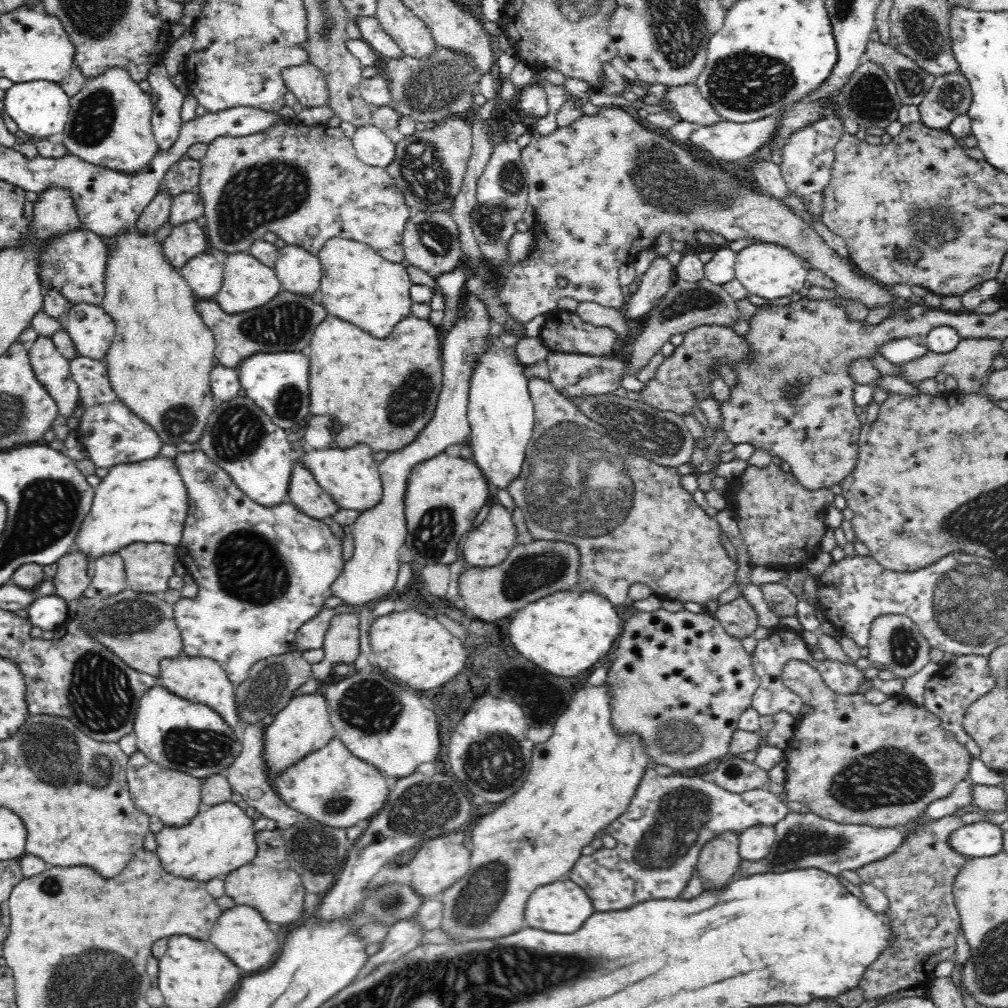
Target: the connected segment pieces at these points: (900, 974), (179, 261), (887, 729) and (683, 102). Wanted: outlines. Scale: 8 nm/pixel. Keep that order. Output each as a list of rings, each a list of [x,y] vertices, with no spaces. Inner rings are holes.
[[[952,815],[924,824],[918,832],[912,827],[913,832],[896,852],[855,870],[861,882],[876,887],[890,901],[887,922],[892,930],[891,947],[880,953],[880,958],[864,972],[864,978],[860,980],[864,998],[884,998],[904,988],[929,986],[936,966],[955,959],[960,913],[954,904],[953,885],[968,858],[956,853],[949,839],[963,825],[962,817]],[[926,916],[936,918],[935,928],[924,925]]]
[[[195,220],[177,224],[163,241],[162,251],[170,265],[181,269],[185,262],[209,248],[205,229]]]
[[[788,661],[784,665],[782,678],[784,684],[792,692],[800,695],[803,704],[812,708],[810,712],[806,712],[802,718],[796,721],[792,740],[788,742],[787,748],[783,750],[784,762],[787,762],[785,792],[788,801],[800,802],[800,804],[807,806],[810,812],[839,824],[864,825],[873,828],[896,828],[907,825],[914,819],[921,817],[931,802],[948,796],[961,780],[966,779],[966,774],[970,770],[970,758],[973,758],[973,756],[968,752],[966,746],[954,739],[952,733],[944,729],[940,718],[936,714],[932,714],[926,707],[899,702],[893,699],[892,696],[888,696],[881,704],[872,704],[866,701],[864,695],[860,693],[855,695],[838,694],[826,686],[822,675],[810,663],[804,661]]]
[[[694,83],[678,86],[666,86],[667,98],[674,105],[681,120],[692,122],[696,127],[712,126],[723,120],[714,107],[700,94]]]

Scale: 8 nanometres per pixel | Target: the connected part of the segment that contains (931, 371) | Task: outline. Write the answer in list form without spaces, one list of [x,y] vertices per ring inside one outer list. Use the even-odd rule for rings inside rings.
[[[994,338],[961,339],[956,350],[948,354],[928,351],[924,356],[903,363],[902,380],[916,387],[921,381],[934,379],[938,374],[950,375],[958,381],[958,391],[965,394],[980,393],[982,379],[992,366],[996,356],[1002,356],[1002,341]]]

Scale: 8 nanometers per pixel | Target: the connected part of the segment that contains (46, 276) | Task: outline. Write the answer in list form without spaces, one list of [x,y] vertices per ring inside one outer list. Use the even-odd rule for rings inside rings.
[[[76,229],[51,238],[39,254],[40,278],[44,288],[57,288],[72,305],[100,305],[104,298],[107,246],[95,232]]]

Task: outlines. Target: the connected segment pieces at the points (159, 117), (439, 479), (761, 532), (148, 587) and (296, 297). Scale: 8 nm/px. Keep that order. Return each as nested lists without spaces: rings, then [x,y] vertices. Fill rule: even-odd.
[[[158,64],[158,66],[151,68],[147,80],[151,86],[151,95],[157,96],[157,101],[155,102],[151,116],[151,127],[159,150],[166,152],[165,150],[168,150],[176,142],[180,132],[180,126],[184,123],[180,112],[182,112],[182,102],[184,102],[185,96],[184,93],[170,81],[168,70],[166,70],[164,64]]]
[[[440,453],[430,460],[419,462],[409,473],[407,490],[405,491],[405,519],[407,522],[406,548],[410,550],[411,562],[418,568],[428,564],[446,564],[454,562],[458,556],[458,542],[472,528],[474,518],[482,510],[482,506],[490,499],[487,480],[480,467],[469,459],[452,457]]]
[[[748,464],[736,480],[738,484],[731,509],[734,510],[734,517],[752,566],[791,568],[802,566],[815,556],[824,534],[828,531],[824,525],[827,508],[834,506],[835,495],[830,489],[806,490],[797,482],[792,471],[785,472],[776,464],[763,468]]]
[[[134,543],[117,552],[122,557],[128,588],[139,593],[162,595],[169,588],[169,578],[174,575],[174,564],[179,560],[177,547],[164,543]]]
[[[282,290],[265,305],[255,309],[226,314],[213,300],[198,300],[196,311],[213,332],[216,340],[215,357],[220,365],[237,369],[250,356],[288,350],[304,350],[310,344],[312,332],[326,318],[326,309],[308,295]]]

